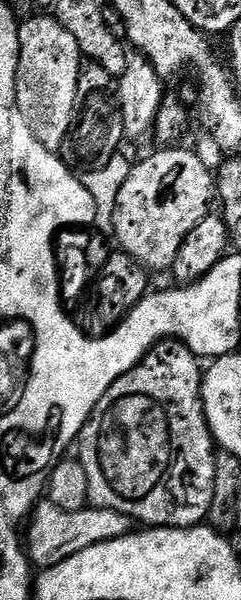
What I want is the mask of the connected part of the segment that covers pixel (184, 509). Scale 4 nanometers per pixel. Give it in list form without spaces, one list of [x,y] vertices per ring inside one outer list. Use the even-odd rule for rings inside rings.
[[[177,339],[159,341],[149,353],[145,354],[141,363],[135,365],[133,369],[127,369],[122,376],[116,379],[116,383],[112,383],[112,387],[108,387],[108,391],[104,393],[100,403],[96,403],[92,415],[87,419],[86,426],[81,431],[81,433],[96,433],[94,426],[99,426],[104,421],[102,415],[110,407],[112,399],[116,399],[124,393],[142,395],[138,391],[146,391],[146,395],[152,401],[164,405],[168,411],[174,413],[174,433],[176,433],[178,441],[184,439],[186,443],[192,443],[192,445],[202,443],[204,451],[202,451],[202,455],[198,455],[198,459],[192,459],[192,455],[188,455],[188,467],[192,467],[194,473],[190,473],[190,477],[186,477],[186,503],[152,501],[152,497],[150,497],[148,501],[132,505],[132,519],[135,522],[143,521],[141,524],[146,527],[155,525],[168,529],[192,529],[201,526],[207,520],[212,507],[216,467],[208,465],[208,463],[215,463],[216,442],[210,433],[210,425],[206,419],[198,419],[198,417],[206,417],[206,409],[202,403],[194,401],[194,399],[202,399],[204,369],[203,366],[198,365],[201,365],[200,358],[183,341]],[[194,407],[200,407],[200,411],[194,413],[192,411]]]

